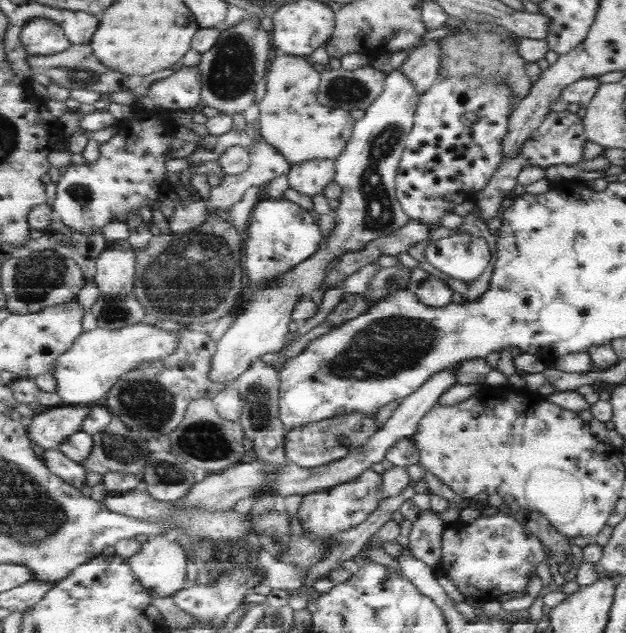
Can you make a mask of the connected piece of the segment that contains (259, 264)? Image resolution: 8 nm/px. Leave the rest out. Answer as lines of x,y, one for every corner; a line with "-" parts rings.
262,199
255,205
250,225
245,232
244,268
247,270
246,282
258,284
263,279
275,279
286,273
306,258
313,256
323,240
320,227
314,217
298,203
288,199

